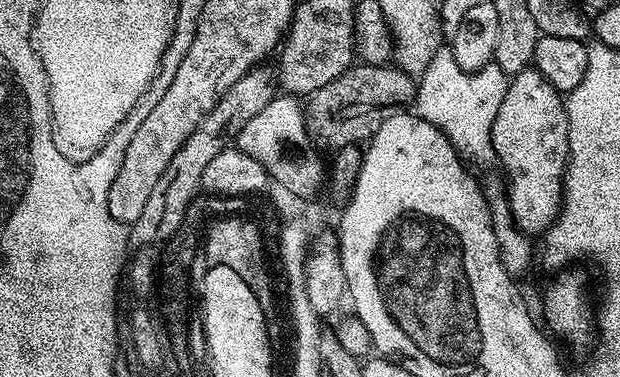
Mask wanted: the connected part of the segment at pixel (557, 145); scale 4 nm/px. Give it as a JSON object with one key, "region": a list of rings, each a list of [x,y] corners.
{"region":[[[527,67],[513,74],[509,78],[507,93],[504,101],[492,123],[491,144],[497,157],[497,164],[506,172],[510,180],[508,196],[510,199],[510,214],[514,216],[514,223],[522,230],[523,234],[545,234],[546,230],[554,224],[554,218],[558,216],[560,197],[560,180],[564,173],[564,152],[566,148],[566,106],[563,94],[553,89],[540,75],[540,71],[533,67]]]}

